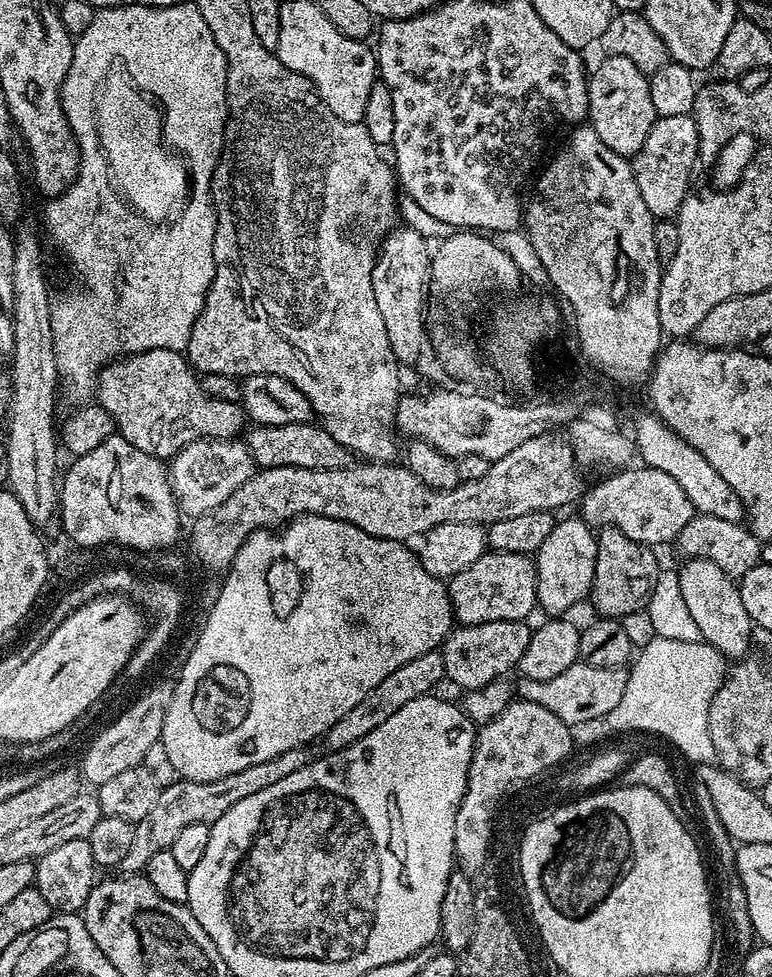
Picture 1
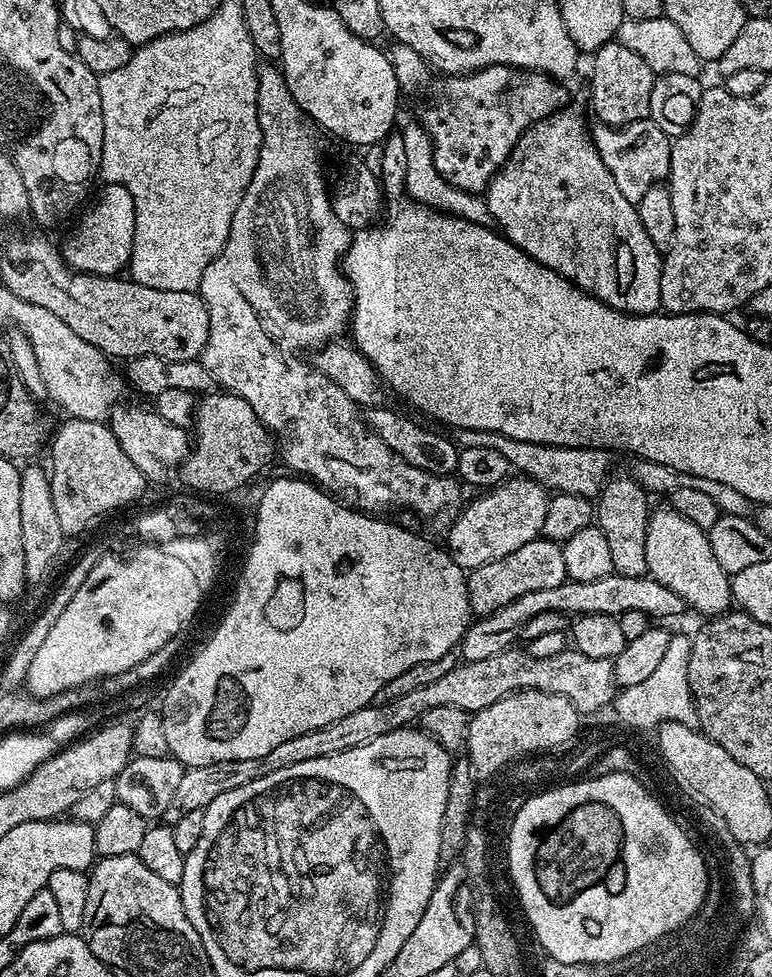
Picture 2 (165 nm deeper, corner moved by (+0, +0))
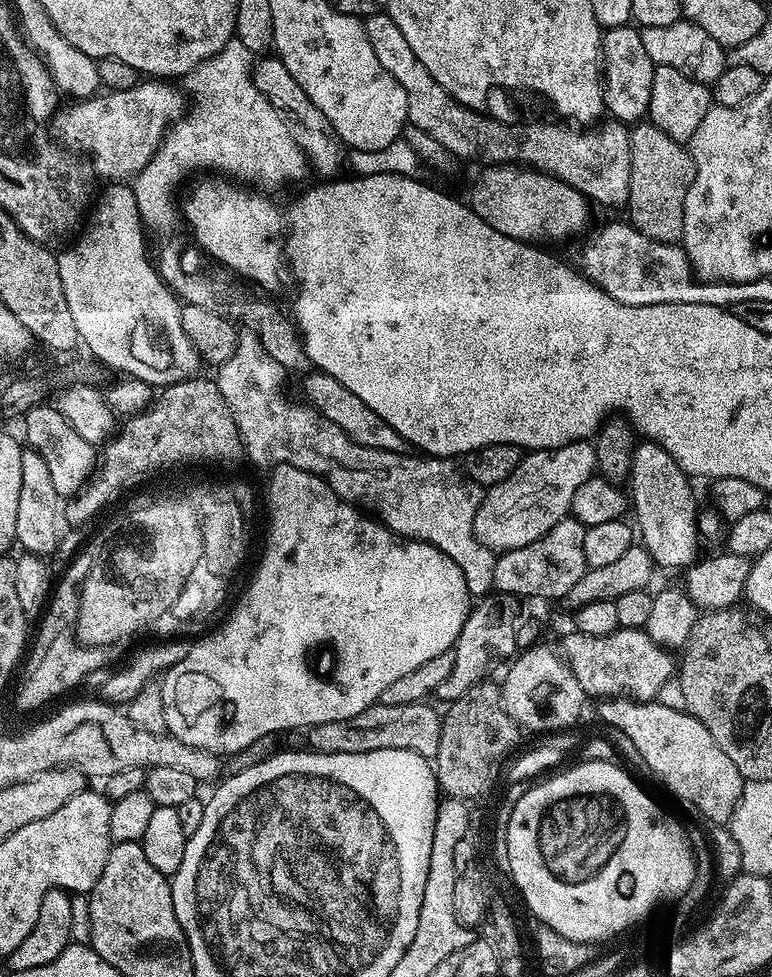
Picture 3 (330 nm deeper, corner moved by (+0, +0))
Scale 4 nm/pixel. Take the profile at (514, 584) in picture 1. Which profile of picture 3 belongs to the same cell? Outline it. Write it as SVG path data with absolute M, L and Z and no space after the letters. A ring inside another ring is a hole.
M571 518L558 522L542 538L530 542L530 546L518 546L518 550L501 552L496 557L492 587L505 596L541 596L544 600L563 601L564 595L578 583L578 578L588 571L584 549L583 524Z

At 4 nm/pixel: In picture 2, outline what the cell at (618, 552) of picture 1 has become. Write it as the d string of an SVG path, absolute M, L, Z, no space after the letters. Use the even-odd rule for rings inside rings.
M613 475L600 490L594 500L594 524L606 534L610 546L612 567L626 576L643 576L648 571L646 558L646 532L648 530L649 493L639 483L635 475Z

